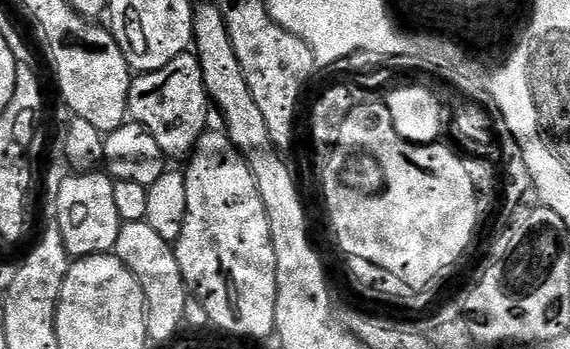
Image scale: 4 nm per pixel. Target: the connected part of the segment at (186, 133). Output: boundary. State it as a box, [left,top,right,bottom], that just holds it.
[128,53,209,159]

